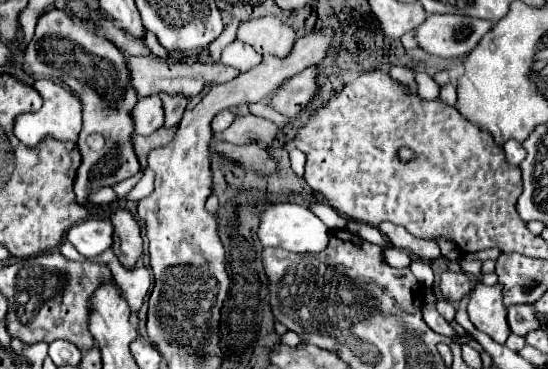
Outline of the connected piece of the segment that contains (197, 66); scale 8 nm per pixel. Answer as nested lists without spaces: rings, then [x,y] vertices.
[[[125,53],[125,63],[129,63],[129,71],[131,71],[131,83],[133,89],[137,91],[139,97],[149,97],[149,95],[157,95],[157,93],[183,93],[185,97],[195,97],[203,91],[205,85],[221,85],[235,79],[239,75],[237,69],[227,65],[221,65],[220,62],[207,65],[201,61],[171,61],[171,63],[159,63],[157,59],[149,59],[149,57],[133,57],[129,53]]]

